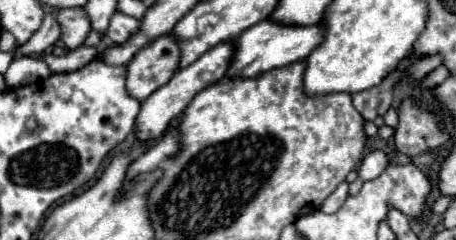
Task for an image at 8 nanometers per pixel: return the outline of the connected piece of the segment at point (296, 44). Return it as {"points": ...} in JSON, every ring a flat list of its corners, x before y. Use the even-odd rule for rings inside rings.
{"points":[[263,19,257,25,249,27,241,33,235,41,235,57,227,71,227,75,239,75,239,77,257,77,265,71,285,67,289,63,295,63,299,59,305,59,317,45,321,43,321,23,317,25,281,25,271,19]]}

